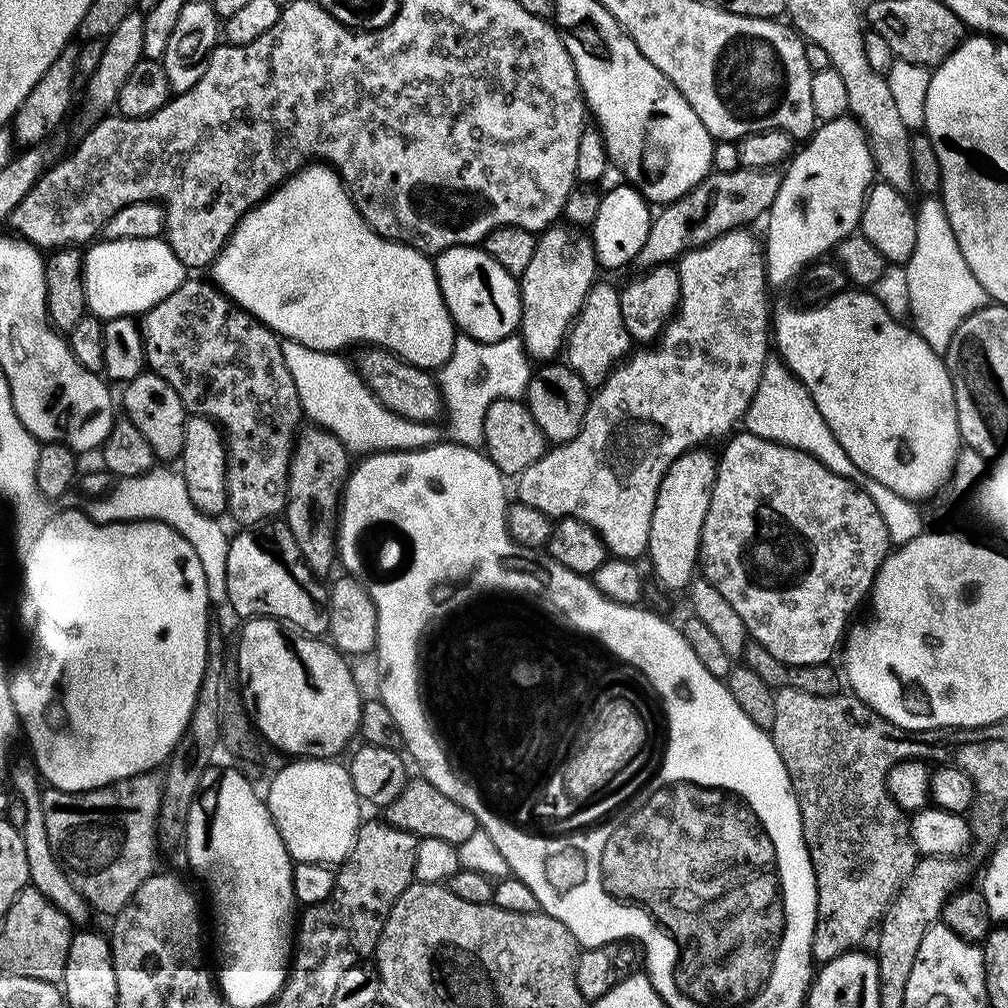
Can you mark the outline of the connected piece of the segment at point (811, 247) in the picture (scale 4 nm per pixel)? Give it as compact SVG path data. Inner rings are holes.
M845 114L836 120L823 121L805 144L808 145L801 152L799 149L791 157L787 167L783 169L778 194L766 217L768 237L763 237L762 251L766 280L769 285L788 284L796 275L797 279L817 259L816 243L819 240L839 242L853 235L860 226L864 197L874 182L868 136L861 128L860 123L853 120L851 115Z

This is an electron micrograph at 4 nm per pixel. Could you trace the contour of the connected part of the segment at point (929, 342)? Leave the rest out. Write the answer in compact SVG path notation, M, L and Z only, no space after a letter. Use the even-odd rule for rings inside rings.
M928 194L923 199L914 208L916 237L913 253L905 267L910 320L914 331L922 337L926 346L942 354L950 346L954 330L958 330L958 326L971 312L976 312L989 303L990 297L982 282L974 278L970 266L966 266L966 258L962 258L962 250L958 250L958 242L954 238L954 232L950 230L950 220L946 218L939 195Z

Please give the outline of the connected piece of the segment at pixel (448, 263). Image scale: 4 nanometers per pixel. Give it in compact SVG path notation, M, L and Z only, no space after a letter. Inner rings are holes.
M457 246L455 248L445 248L443 252L439 253L434 260L436 266L436 277L440 283L442 290L442 298L446 302L449 314L452 315L452 323L456 325L457 329L465 336L473 336L476 340L482 342L498 342L505 340L507 336L513 335L520 326L520 286L517 277L512 276L506 270L502 270L502 266L498 266L498 262L494 262L494 258L490 258L490 254L484 252L483 247L480 246Z

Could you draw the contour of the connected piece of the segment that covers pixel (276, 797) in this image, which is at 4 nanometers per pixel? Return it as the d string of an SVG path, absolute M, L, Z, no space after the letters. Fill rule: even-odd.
M296 758L285 763L281 772L275 773L268 784L266 803L268 813L276 824L278 834L286 846L286 850L296 862L318 862L329 866L339 865L348 856L356 832L360 829L362 801L354 790L354 782L350 782L350 774L343 763L335 759L314 760L311 758Z

